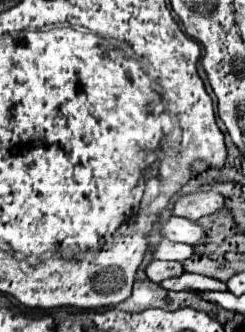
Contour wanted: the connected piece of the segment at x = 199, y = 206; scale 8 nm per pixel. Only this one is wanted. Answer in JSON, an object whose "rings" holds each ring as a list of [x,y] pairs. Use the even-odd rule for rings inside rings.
{"rings":[[[194,191],[194,193],[186,193],[180,195],[170,213],[178,215],[178,217],[186,217],[190,221],[198,221],[204,215],[210,215],[214,211],[224,209],[224,197],[216,191]]]}

